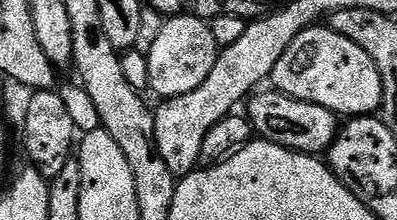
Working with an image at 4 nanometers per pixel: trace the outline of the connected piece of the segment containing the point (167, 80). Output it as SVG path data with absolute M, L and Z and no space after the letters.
M194 17L168 19L162 33L158 33L158 41L154 41L154 49L148 54L151 94L161 95L159 98L167 101L182 93L190 93L190 89L198 89L198 85L210 77L217 54L214 33L205 20Z

